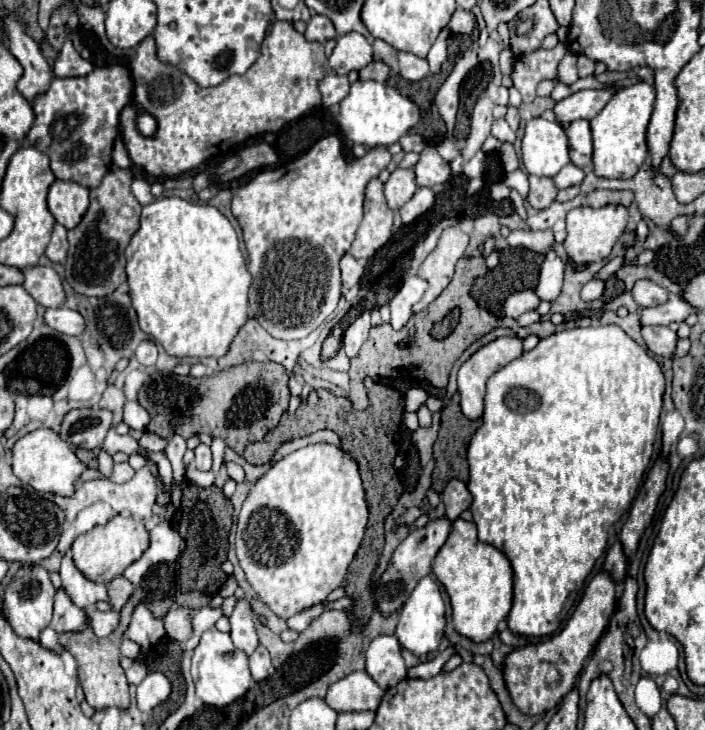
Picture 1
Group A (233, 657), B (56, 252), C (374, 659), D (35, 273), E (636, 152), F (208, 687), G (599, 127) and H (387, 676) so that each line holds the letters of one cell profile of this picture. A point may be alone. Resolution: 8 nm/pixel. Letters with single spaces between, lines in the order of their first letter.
A F
B
C H
D
E G

